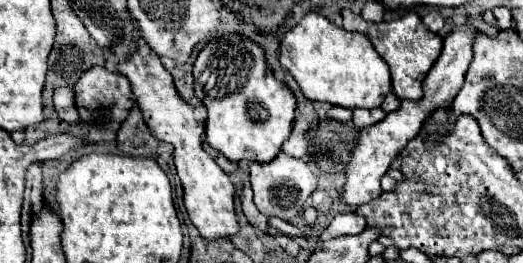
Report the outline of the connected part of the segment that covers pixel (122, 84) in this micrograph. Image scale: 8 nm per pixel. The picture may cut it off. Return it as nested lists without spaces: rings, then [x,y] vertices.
[[[93,66],[91,70],[83,72],[81,78],[75,82],[73,92],[75,92],[75,106],[79,112],[79,120],[89,128],[103,128],[117,132],[123,120],[127,118],[131,106],[135,104],[129,80],[119,72],[105,70],[103,66]]]

